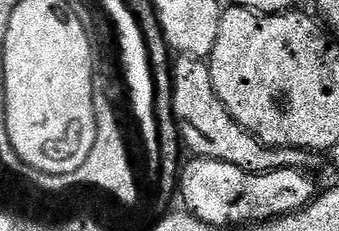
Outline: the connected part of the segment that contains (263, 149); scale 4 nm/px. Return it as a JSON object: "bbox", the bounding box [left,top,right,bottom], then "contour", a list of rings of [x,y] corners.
{"bbox":[172,54,321,172],"contour":[[[183,54],[177,55],[175,59],[176,65],[172,68],[172,116],[193,157],[230,162],[247,172],[273,172],[279,168],[313,170],[319,166],[321,157],[312,150],[272,148],[247,132],[218,98],[207,59]]]}

